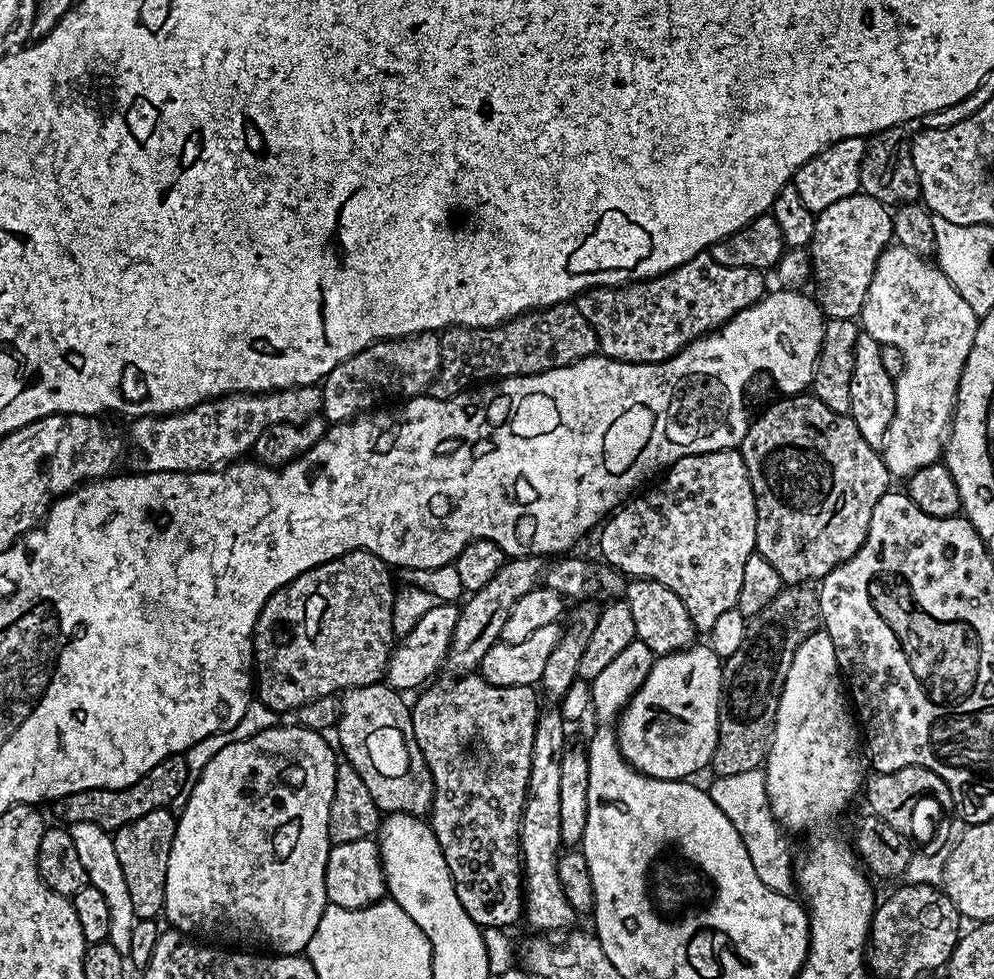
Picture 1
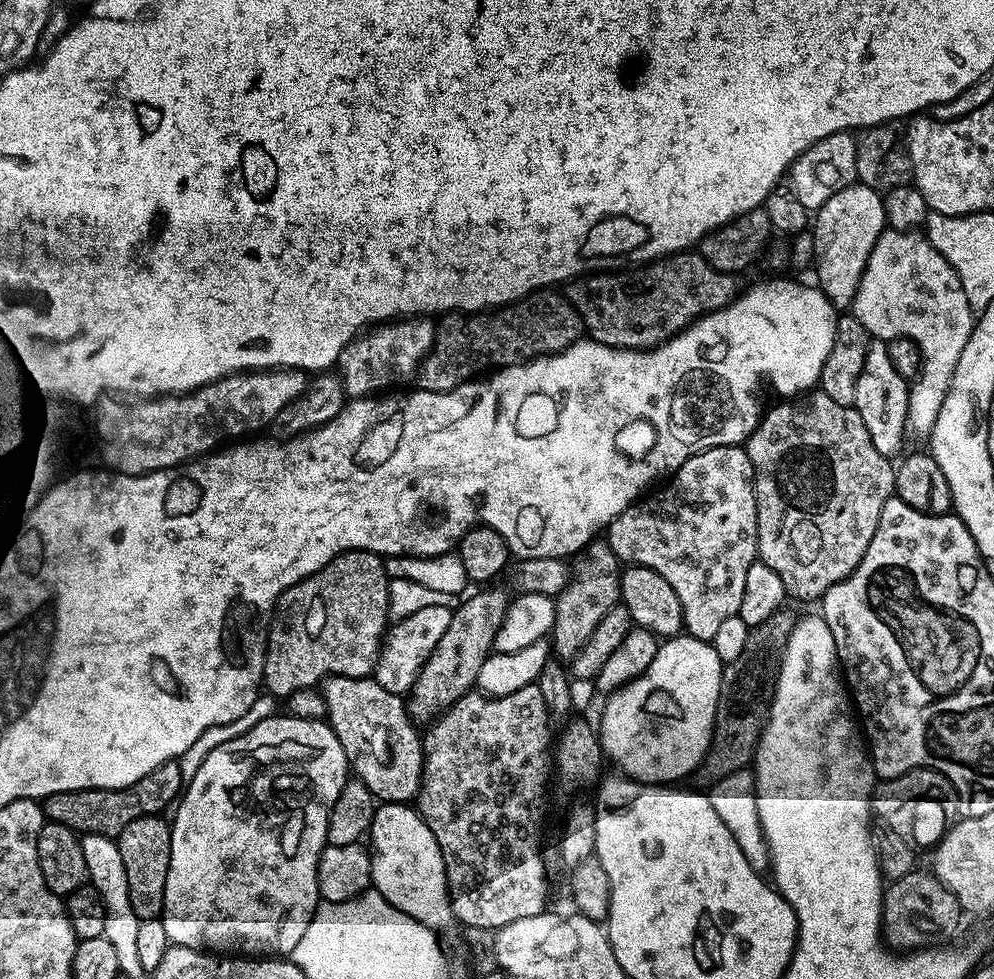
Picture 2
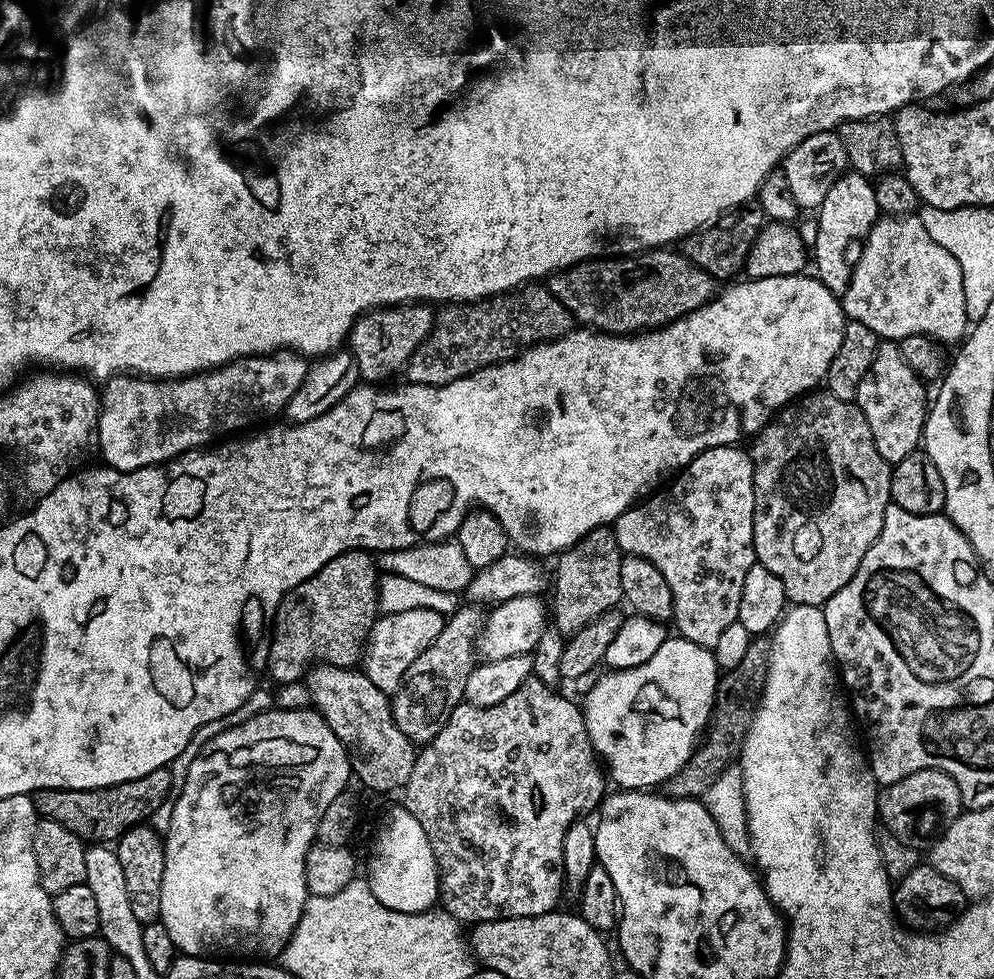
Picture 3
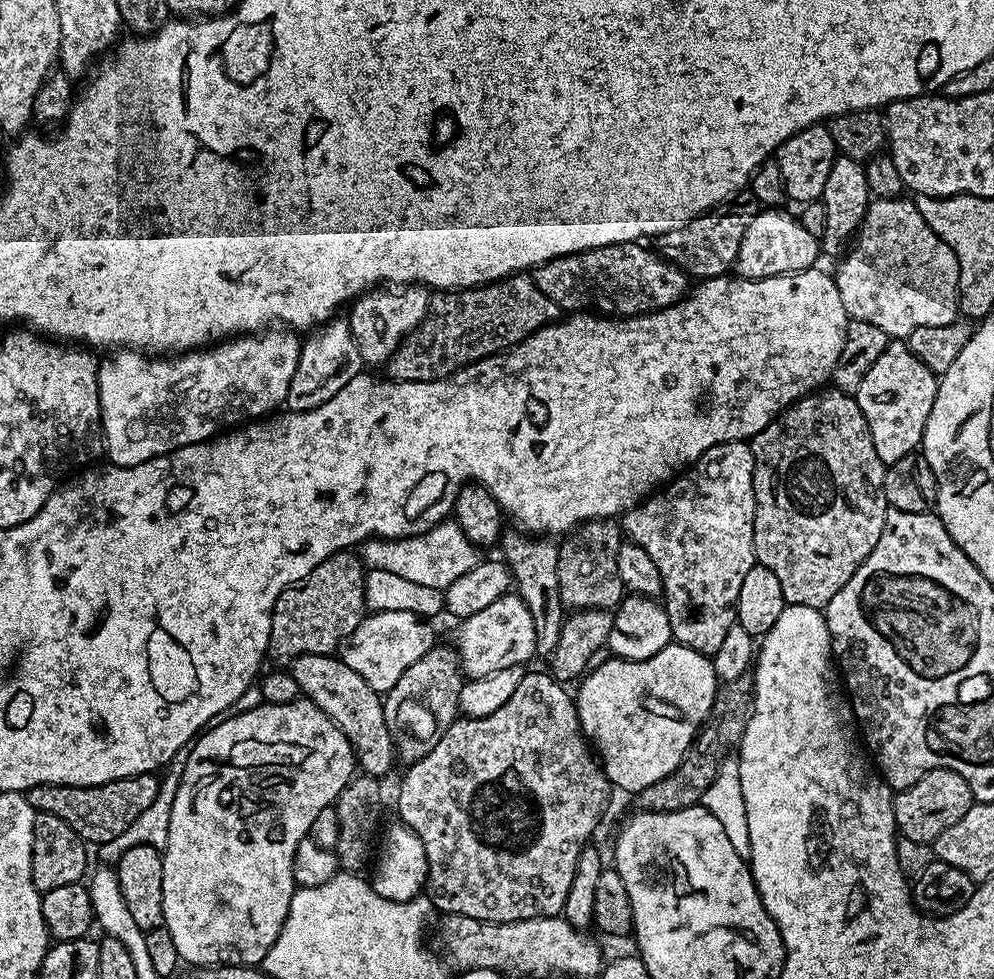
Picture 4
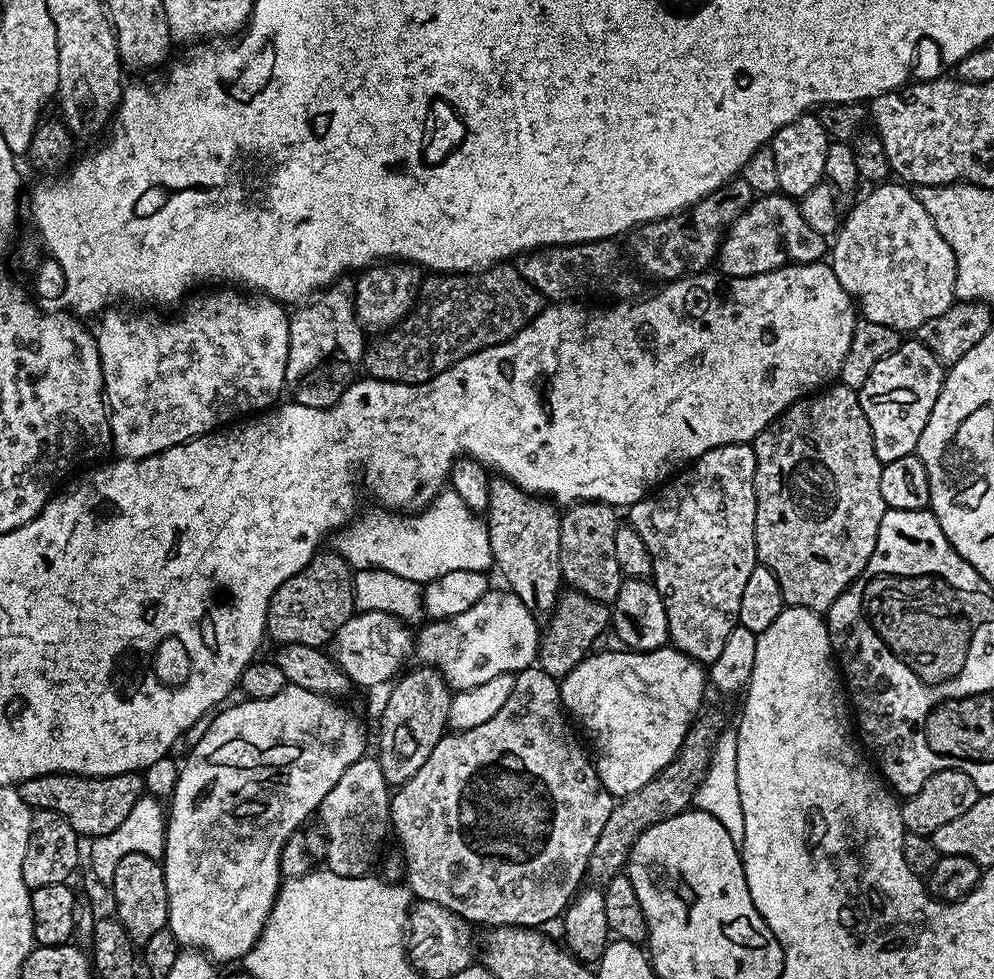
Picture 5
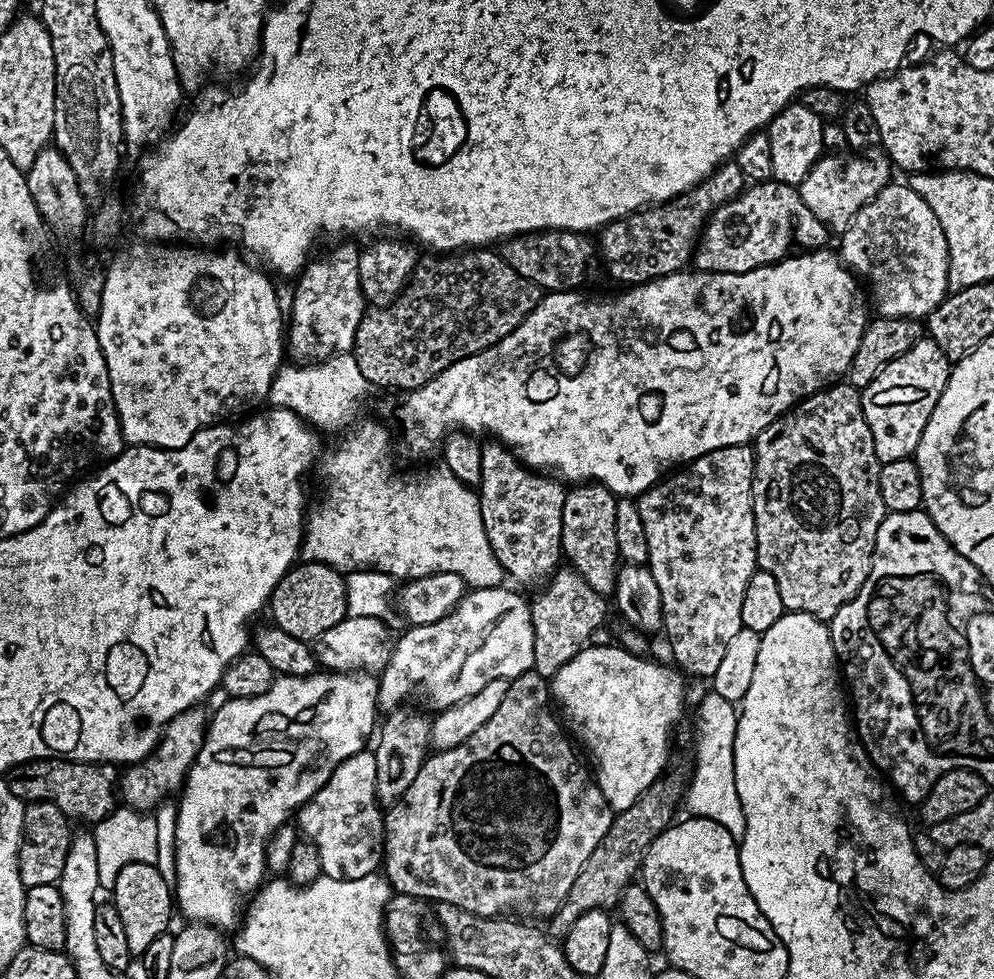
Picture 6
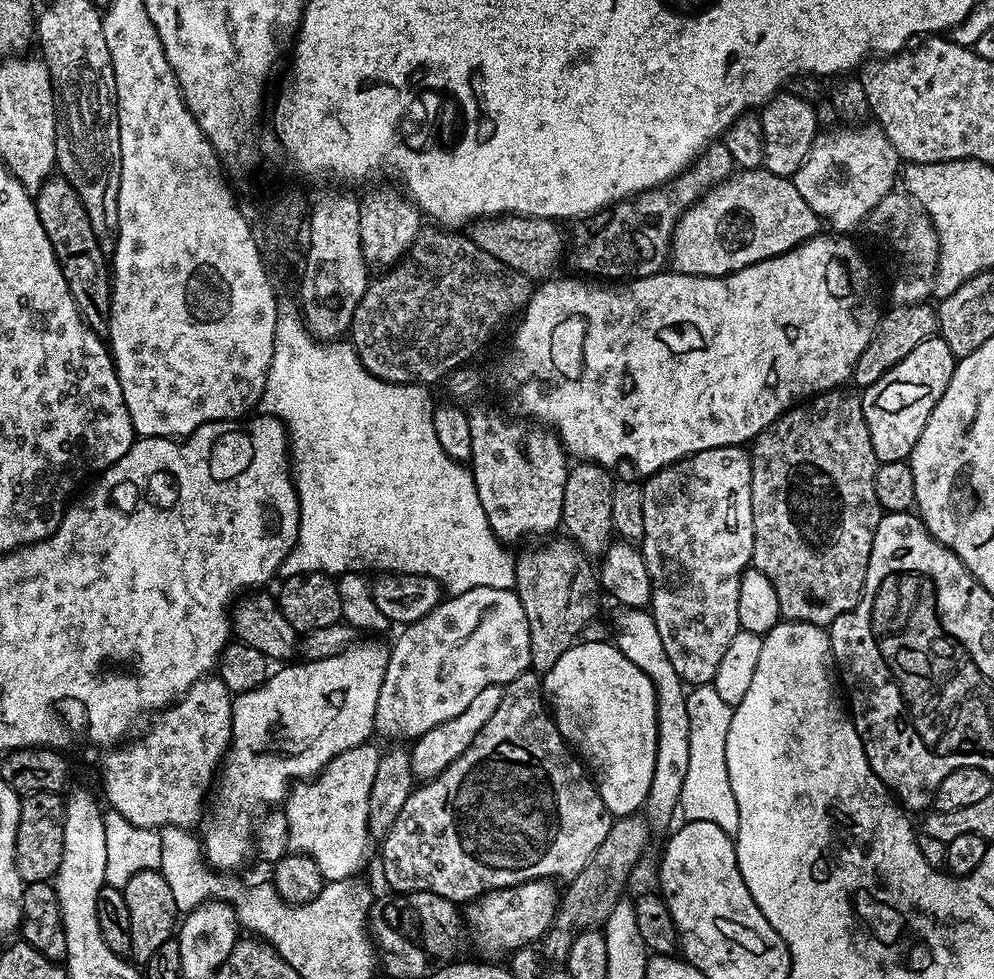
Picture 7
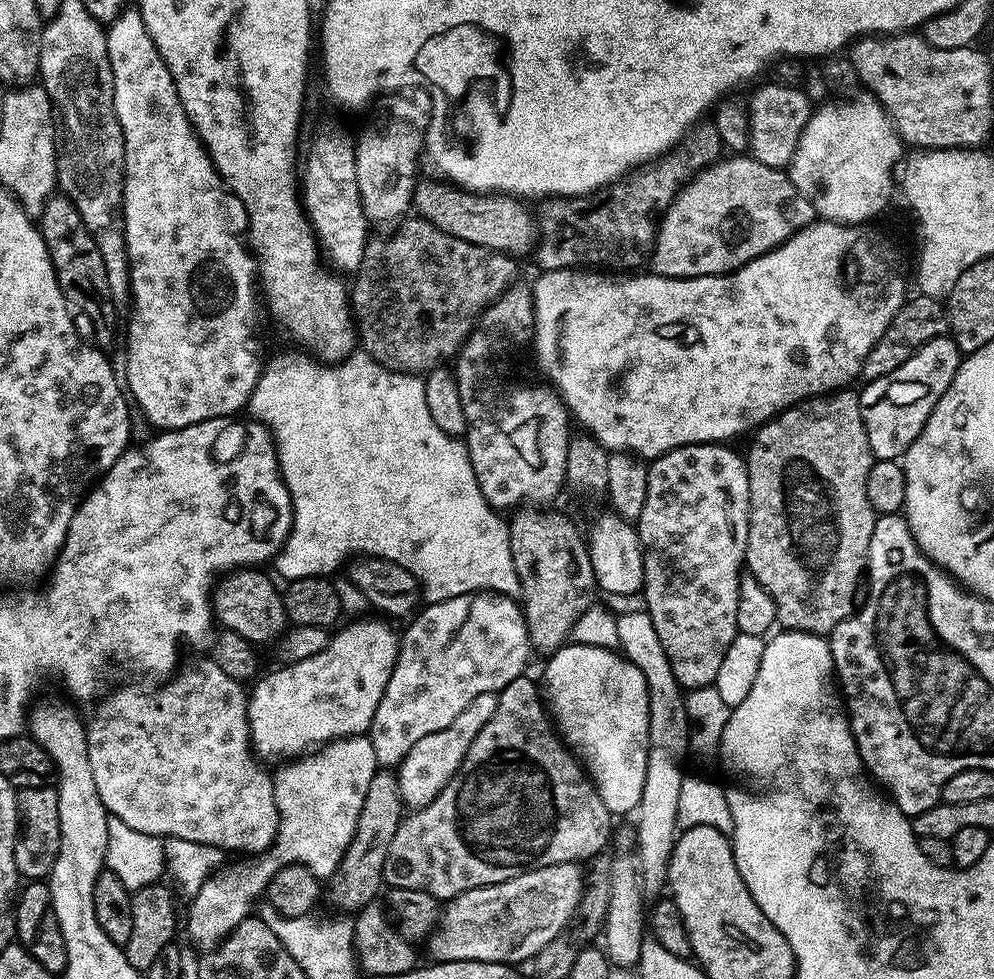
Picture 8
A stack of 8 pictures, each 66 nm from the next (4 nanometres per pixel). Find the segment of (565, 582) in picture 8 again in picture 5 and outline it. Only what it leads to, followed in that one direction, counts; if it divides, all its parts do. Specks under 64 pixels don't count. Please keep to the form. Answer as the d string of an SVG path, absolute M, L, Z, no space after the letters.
M565 591L556 601L556 608L547 617L538 649L538 667L546 674L562 678L578 666L584 657L593 651L592 643L610 628L609 605L600 604L596 600L586 598L580 592Z

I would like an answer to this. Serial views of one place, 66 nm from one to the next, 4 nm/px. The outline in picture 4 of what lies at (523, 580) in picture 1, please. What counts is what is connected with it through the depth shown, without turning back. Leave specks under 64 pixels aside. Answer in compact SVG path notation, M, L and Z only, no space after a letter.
M434 646L383 697L386 726L396 747L396 755L405 765L421 760L446 734L446 730L457 719L460 703L458 694L462 690L465 677L460 670L460 657L455 647Z

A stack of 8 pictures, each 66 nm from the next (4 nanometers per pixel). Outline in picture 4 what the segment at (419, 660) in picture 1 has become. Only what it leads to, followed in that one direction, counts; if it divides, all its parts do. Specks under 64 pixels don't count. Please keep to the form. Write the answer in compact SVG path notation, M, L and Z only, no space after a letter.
M386 610L365 615L343 645L342 659L350 670L366 678L375 692L387 694L398 683L398 678L434 647L432 628L428 624L431 623L410 610Z

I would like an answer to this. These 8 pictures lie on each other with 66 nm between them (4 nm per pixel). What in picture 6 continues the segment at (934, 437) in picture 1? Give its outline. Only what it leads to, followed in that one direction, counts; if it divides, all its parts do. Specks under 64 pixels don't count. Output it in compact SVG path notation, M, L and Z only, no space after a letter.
M889 182L877 196L866 202L866 206L862 206L862 210L858 210L858 214L854 214L850 226L839 233L838 240L840 259L849 272L866 281L871 303L874 308L876 303L875 311L879 315L923 321L949 295L948 247L946 234L942 234L942 222L938 222L934 210L926 206L926 198L918 195L911 183Z

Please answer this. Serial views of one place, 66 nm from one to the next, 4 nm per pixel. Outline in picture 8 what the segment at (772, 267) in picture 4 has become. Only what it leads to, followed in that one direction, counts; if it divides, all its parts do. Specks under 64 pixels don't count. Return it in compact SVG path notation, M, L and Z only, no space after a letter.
M732 154L727 158L721 158L697 172L664 211L650 257L650 268L652 264L651 271L655 275L674 278L723 276L725 272L734 272L762 254L773 252L795 232L817 219L812 204L797 190L785 169L766 166L750 154Z

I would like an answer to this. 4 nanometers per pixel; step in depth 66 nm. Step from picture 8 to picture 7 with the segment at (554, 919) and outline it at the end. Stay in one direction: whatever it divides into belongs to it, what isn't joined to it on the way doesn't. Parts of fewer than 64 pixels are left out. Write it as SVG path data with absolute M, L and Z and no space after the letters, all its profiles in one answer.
M551 879L527 880L509 888L499 888L479 896L466 908L466 928L471 943L480 952L496 956L499 952L511 954L535 945L544 939L554 922L558 907L558 888Z

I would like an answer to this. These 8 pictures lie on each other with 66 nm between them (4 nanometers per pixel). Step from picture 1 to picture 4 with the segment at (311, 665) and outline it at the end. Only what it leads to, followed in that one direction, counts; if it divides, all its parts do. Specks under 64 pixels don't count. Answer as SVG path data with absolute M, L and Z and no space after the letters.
M341 550L314 566L306 579L290 585L280 595L272 611L268 643L271 655L285 658L302 654L333 655L366 615L365 573L366 565L355 551Z

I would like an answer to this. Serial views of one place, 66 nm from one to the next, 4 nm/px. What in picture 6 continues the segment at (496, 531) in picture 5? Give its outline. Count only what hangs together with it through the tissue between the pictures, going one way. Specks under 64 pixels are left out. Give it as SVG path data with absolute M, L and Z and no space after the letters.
M488 442L481 447L480 454L482 458L482 478L478 485L478 495L480 498L480 509L482 510L482 526L486 526L486 538L490 538L490 550L494 550L494 558L498 558L498 562L504 568L505 577L517 580L520 584L537 584L543 585L548 577L556 571L562 560L560 550L560 535L562 534L562 502L566 491L565 485L559 479L553 478L548 474L537 474L533 469L524 467L519 459L509 449L505 448L499 442Z

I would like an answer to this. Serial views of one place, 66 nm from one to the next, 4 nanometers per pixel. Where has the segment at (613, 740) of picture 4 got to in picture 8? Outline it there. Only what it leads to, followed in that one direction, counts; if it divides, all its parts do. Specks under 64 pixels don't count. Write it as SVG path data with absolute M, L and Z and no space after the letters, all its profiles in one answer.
M565 643L547 657L542 696L565 745L596 786L606 810L620 818L640 806L646 781L650 706L646 678L619 651Z

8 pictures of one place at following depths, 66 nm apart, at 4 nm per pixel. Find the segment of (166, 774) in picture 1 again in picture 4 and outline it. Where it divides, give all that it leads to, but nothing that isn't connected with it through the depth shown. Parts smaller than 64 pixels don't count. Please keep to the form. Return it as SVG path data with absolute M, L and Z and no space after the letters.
M143 772L127 776L125 780L106 782L89 788L66 786L65 784L39 784L29 788L26 795L35 812L54 814L74 830L80 839L92 846L99 846L117 838L152 802L158 798L161 777Z

